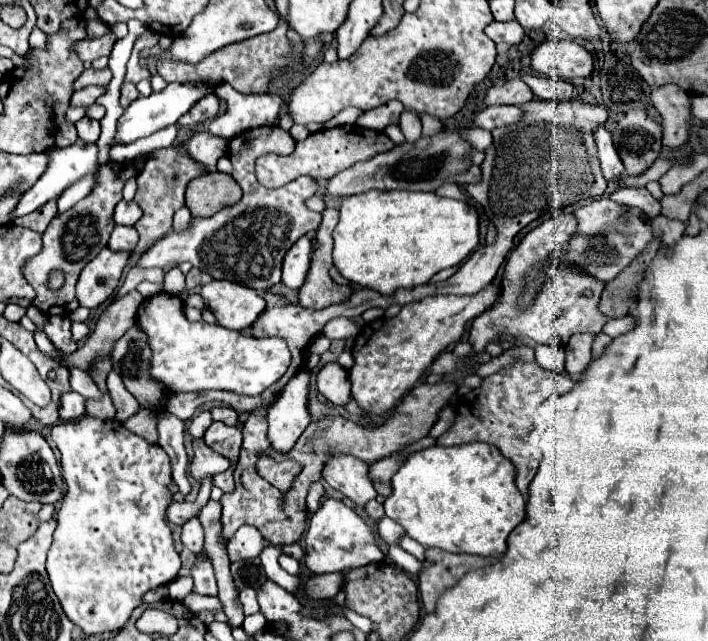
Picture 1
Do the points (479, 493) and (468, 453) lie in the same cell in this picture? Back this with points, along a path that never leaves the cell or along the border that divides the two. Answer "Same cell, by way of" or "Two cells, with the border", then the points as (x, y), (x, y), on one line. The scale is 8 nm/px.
Same cell, by way of (477, 481)

